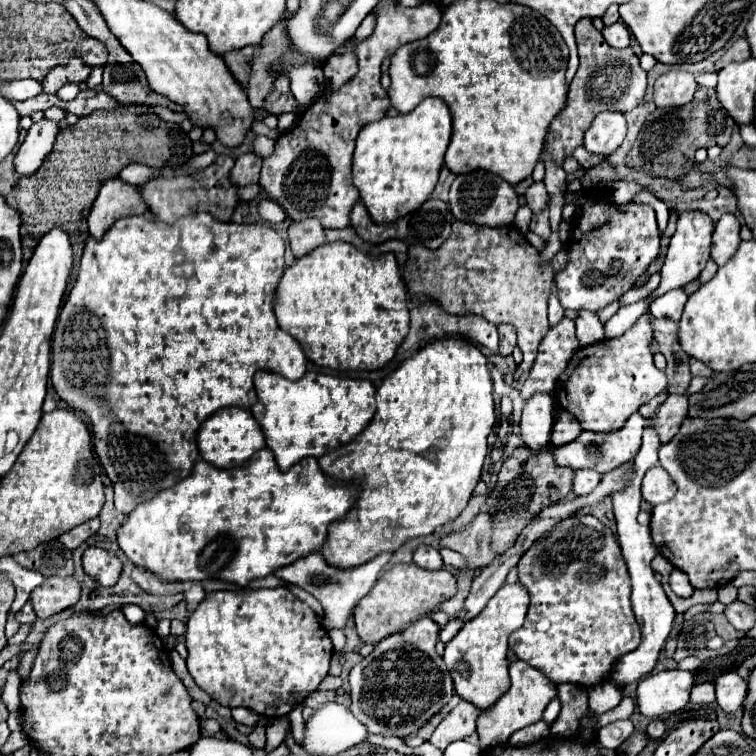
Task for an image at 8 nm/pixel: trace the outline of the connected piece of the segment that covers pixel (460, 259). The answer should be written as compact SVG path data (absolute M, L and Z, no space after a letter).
M454 221L450 237L440 249L430 251L426 247L410 247L410 259L404 267L404 281L408 291L436 299L442 309L452 315L466 315L472 311L494 325L514 325L518 333L518 347L524 353L520 371L530 371L540 337L544 337L550 327L546 303L552 277L556 269L564 265L564 251L560 251L544 271L538 269L538 263L538 251L526 241L526 237L522 237L516 225L482 227Z

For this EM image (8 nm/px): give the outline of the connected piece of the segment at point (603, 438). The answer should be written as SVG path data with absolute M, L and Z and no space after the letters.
M634 413L628 417L626 425L622 429L610 431L610 433L594 433L594 431L582 431L576 441L566 443L562 447L556 447L556 463L560 467L570 467L570 469L592 469L598 473L608 473L624 463L628 463L640 449L640 439L642 439L642 429L644 429L644 417L640 413Z

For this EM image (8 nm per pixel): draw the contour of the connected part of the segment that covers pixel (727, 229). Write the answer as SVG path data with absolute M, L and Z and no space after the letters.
M726 213L714 227L712 235L712 259L718 265L724 265L740 245L740 223L734 215Z

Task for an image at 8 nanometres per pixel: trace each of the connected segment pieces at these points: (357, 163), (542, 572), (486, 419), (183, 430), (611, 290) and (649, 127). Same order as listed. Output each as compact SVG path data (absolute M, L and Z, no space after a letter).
M428 97L406 115L384 117L360 131L356 139L352 179L360 191L360 201L378 225L398 221L416 211L430 197L438 183L450 137L452 113L440 97Z
M572 515L564 521L560 521L556 525L554 531L550 531L548 535L544 535L540 541L536 541L534 549L528 549L522 559L518 561L518 579L520 583L528 589L530 593L530 607L528 607L528 615L526 615L526 621L522 625L522 629L516 629L512 635L510 635L510 649L518 655L518 659L524 659L526 663L530 663L532 667L536 667L538 671L542 671L550 681L554 683L574 683L574 685L582 685L582 687L592 687L592 685L598 685L602 681L608 679L610 671L612 671L612 665L626 653L630 653L632 649L638 647L640 643L640 627L634 619L634 613L632 613L632 607L630 607L630 581L628 581L628 569L624 569L624 559L620 557L620 547L616 545L616 539L612 535L610 529L606 529L596 517L592 515Z
M446 335L426 343L398 365L376 391L376 413L368 427L350 443L322 455L320 467L334 479L360 481L360 497L342 521L334 521L322 555L330 565L350 567L370 561L382 551L396 551L404 541L430 535L448 521L454 521L472 497L480 481L486 457L486 437L496 421L492 399L492 377L488 359L462 335Z
M126 217L118 219L100 241L88 237L84 255L80 261L80 269L76 273L76 281L70 287L64 307L60 309L54 341L52 341L52 369L50 379L62 401L68 403L70 409L82 411L92 425L94 449L96 455L114 485L114 505L120 513L130 515L140 503L152 499L160 491L176 485L192 473L194 463L198 461L196 451L196 433L200 425L222 407L250 407L256 403L256 391L252 385L252 377L256 369L272 369L288 379L300 379L306 373L306 355L302 345L284 333L274 317L274 291L284 271L284 241L276 229L266 225L236 225L236 223L214 223L200 225L196 217L180 217L176 225L166 225L160 221L150 221L146 217Z
M592 195L582 205L568 243L568 263L556 273L558 299L564 309L600 311L620 299L656 259L660 231L656 213L646 203L626 203L626 209L612 203L606 195Z
M698 87L694 99L684 107L670 107L670 109L656 109L644 123L632 151L628 153L626 163L630 167L646 169L658 177L680 179L694 167L694 153L704 147L720 145L726 147L732 135L734 119L728 111L720 105L716 97L716 89Z

